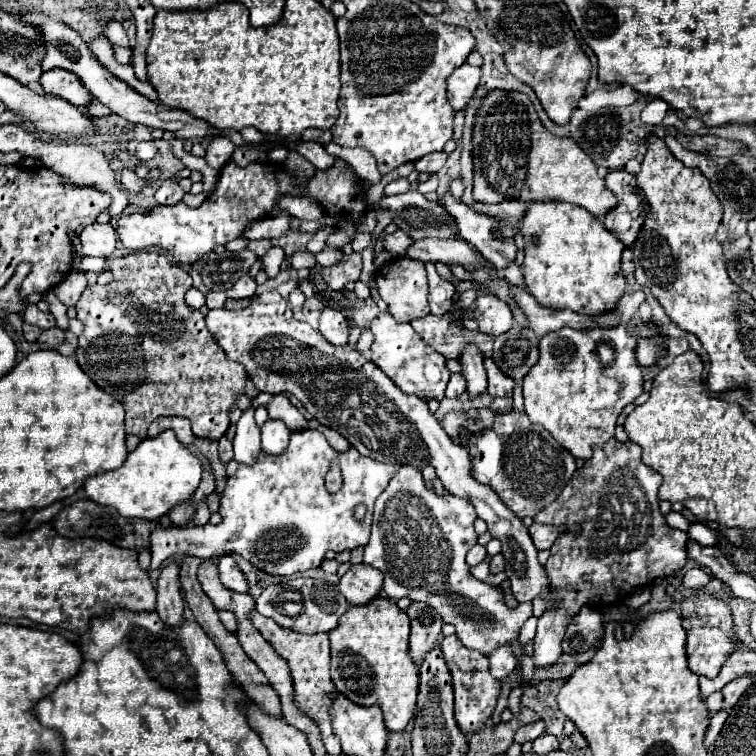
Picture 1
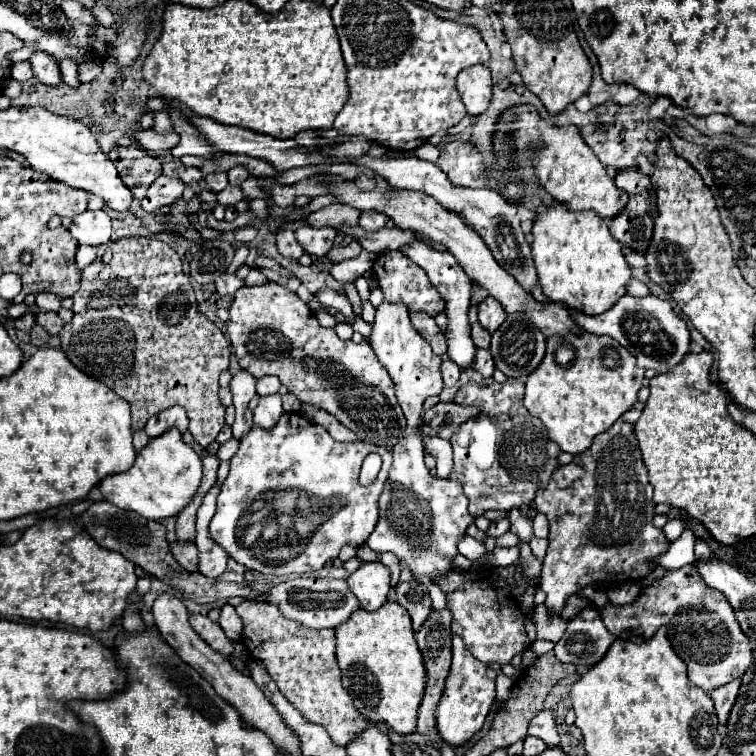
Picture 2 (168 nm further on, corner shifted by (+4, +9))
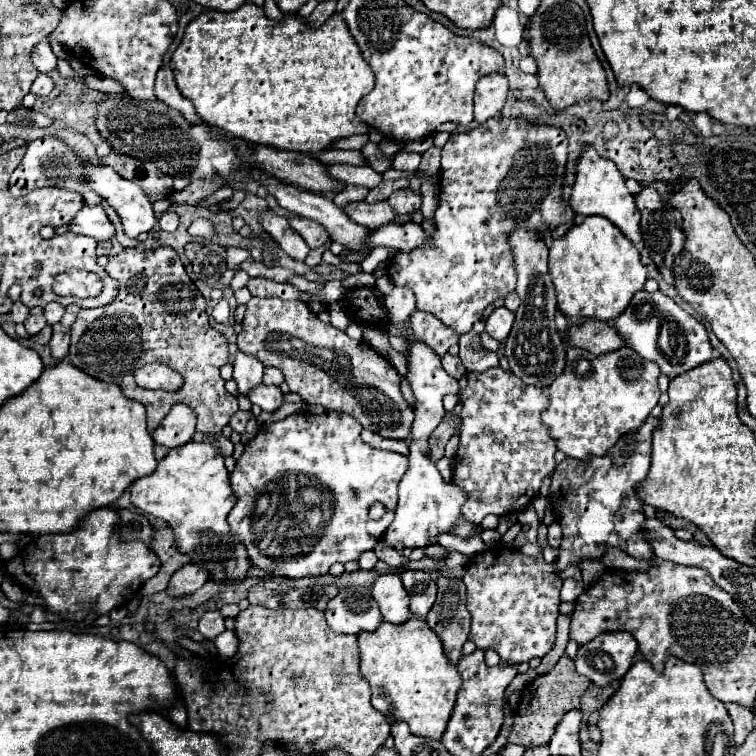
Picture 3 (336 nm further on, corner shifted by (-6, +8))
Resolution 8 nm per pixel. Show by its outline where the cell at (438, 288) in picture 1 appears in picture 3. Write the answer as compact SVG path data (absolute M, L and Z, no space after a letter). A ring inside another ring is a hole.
M474 330L460 336L460 360L464 362L468 372L484 372L498 366L500 362L498 354L486 350L480 344L480 336Z

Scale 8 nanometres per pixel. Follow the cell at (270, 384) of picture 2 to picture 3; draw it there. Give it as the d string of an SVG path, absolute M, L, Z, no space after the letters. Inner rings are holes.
M266 368L264 370L264 384L272 384L272 386L280 386L284 382L284 376L278 368Z

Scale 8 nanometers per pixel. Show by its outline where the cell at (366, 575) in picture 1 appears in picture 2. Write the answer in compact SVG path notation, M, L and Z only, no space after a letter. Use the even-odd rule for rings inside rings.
M364 561L346 583L366 611L376 611L388 599L390 569L380 561Z

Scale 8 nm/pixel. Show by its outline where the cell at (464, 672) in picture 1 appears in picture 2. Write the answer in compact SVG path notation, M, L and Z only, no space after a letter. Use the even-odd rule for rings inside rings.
M452 637L452 667L450 675L446 679L446 687L440 699L440 705L436 709L436 725L442 735L442 739L450 745L462 745L466 743L486 721L488 711L496 699L494 693L496 683L496 671L478 661L464 645L462 637Z

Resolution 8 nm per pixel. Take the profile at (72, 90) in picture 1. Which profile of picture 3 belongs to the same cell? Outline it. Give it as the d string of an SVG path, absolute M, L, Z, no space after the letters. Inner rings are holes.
M40 40L34 48L32 48L32 64L38 68L38 72L52 72L56 68L58 58L54 56L48 40Z

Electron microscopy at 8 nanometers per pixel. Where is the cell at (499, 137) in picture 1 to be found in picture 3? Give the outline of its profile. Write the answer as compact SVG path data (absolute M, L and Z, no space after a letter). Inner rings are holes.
M586 146L576 170L578 170L576 172L576 184L572 188L572 200L570 200L572 210L576 214L582 214L582 216L604 216L604 218L608 218L614 226L618 226L624 232L624 236L630 242L638 244L642 240L640 210L636 208L636 200L628 192L626 180L618 172L618 168L610 160L602 158L592 146Z

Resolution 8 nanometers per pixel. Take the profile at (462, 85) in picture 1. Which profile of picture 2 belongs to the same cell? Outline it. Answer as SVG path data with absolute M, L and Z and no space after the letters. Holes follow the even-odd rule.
M470 65L456 77L456 89L466 105L468 115L480 115L486 111L492 95L490 69L486 65Z

